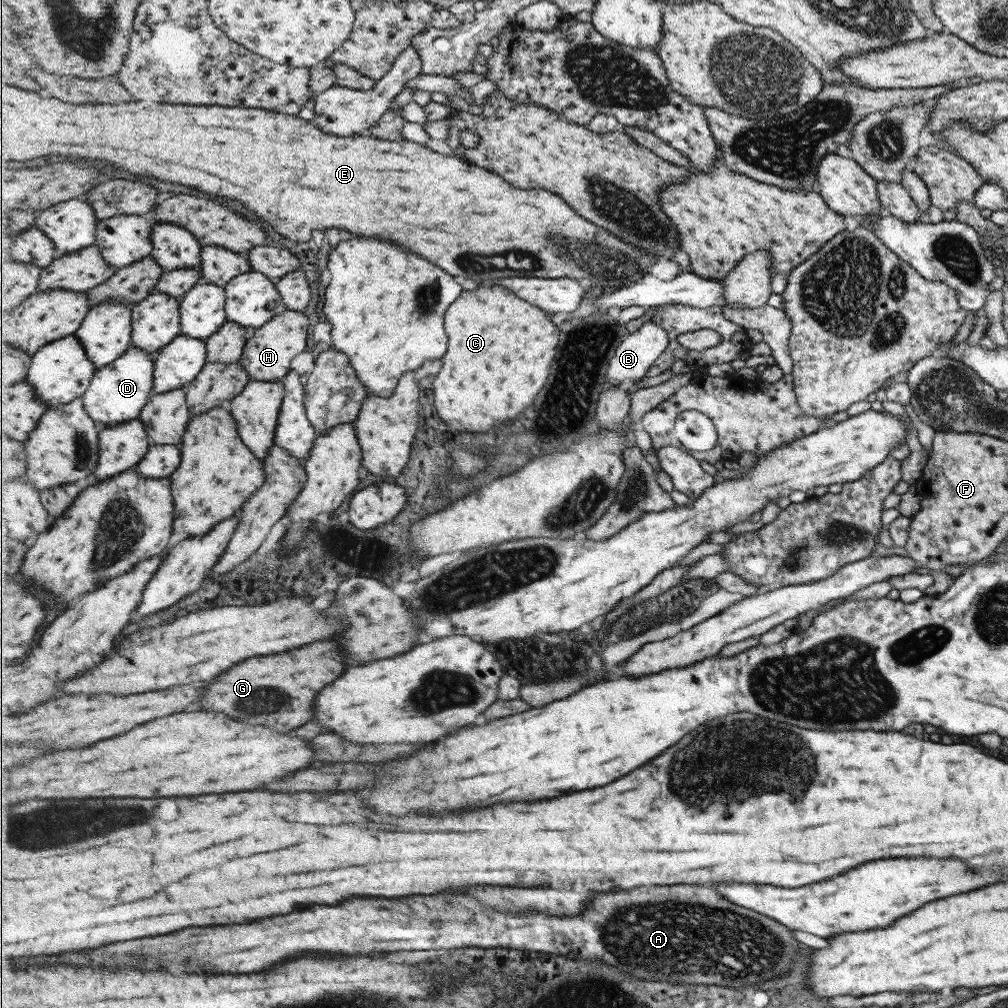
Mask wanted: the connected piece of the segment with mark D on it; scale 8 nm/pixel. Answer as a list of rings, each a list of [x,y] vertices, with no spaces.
[[[131,346],[117,361],[97,370],[90,389],[82,398],[87,414],[99,426],[105,428],[140,419],[143,410],[153,396],[157,353],[150,353],[142,348]]]

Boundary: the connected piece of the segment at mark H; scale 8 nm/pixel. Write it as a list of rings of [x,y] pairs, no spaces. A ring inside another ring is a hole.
[[[287,309],[283,314],[274,316],[265,326],[255,330],[247,341],[242,354],[241,364],[248,370],[253,382],[281,382],[291,371],[291,362],[297,354],[307,348],[309,318],[295,309]]]

